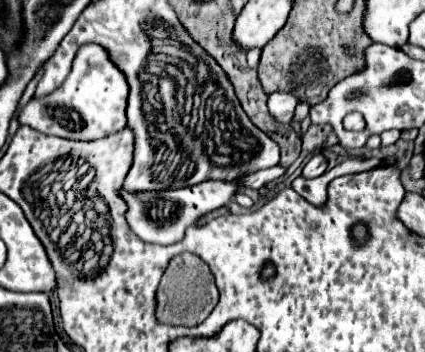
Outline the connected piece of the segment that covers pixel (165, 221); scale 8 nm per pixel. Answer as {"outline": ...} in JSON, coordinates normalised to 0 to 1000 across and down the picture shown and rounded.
{"outline":[[[645,472],[631,483],[607,483],[569,506],[560,517],[522,517],[522,511],[494,511],[480,523],[461,523],[447,534],[424,534],[424,540],[381,540],[381,545],[296,545],[292,534],[282,534],[282,557],[296,574],[301,597],[296,597],[296,631],[301,648],[339,688],[353,693],[414,693],[433,676],[433,659],[442,642],[461,636],[466,619],[475,619],[480,608],[513,597],[522,585],[532,585],[541,574],[541,563],[551,563],[551,551],[560,545],[560,534],[588,531],[602,540],[626,528],[635,511],[649,511],[668,494],[673,483],[664,472]]]}

